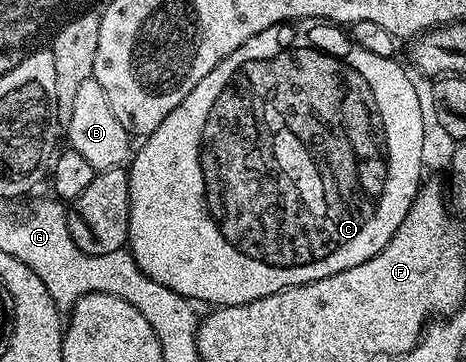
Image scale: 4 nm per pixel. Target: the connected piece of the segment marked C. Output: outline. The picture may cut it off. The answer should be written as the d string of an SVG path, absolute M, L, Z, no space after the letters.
M280 24L245 40L233 56L225 56L225 60L157 124L154 132L142 139L143 147L134 151L126 167L129 176L127 246L145 276L196 303L211 302L212 307L236 306L249 300L261 300L261 296L273 296L273 292L290 286L345 272L385 248L401 220L405 220L424 177L423 102L418 88L407 75L406 65L403 67L395 58L365 52L365 48L339 30L342 29L335 24Z

